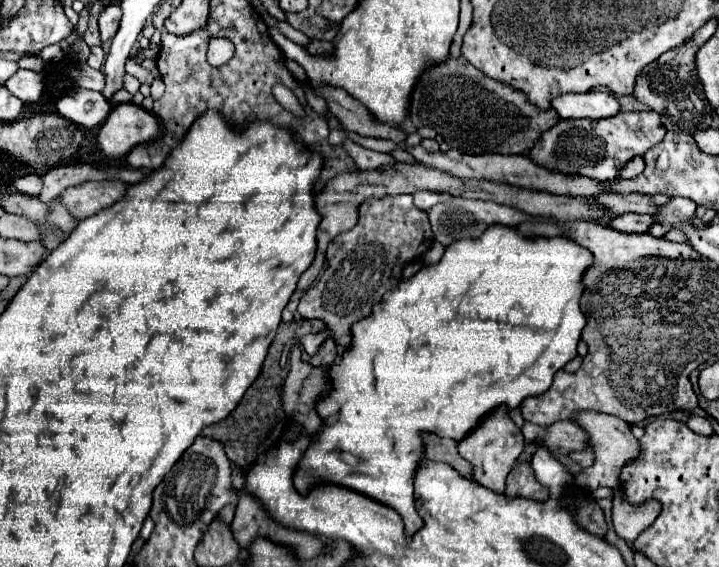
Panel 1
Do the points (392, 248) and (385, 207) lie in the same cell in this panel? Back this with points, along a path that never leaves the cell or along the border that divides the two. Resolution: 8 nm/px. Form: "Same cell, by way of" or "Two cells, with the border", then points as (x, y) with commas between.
Same cell, by way of (381, 229)

